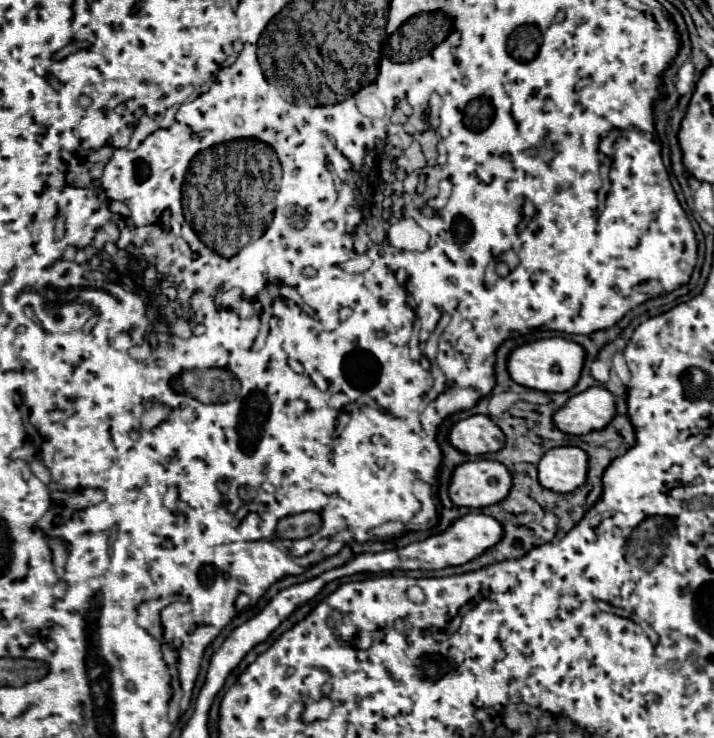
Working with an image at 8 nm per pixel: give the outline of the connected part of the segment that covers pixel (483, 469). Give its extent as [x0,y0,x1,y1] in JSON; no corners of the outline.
[450,460,510,508]

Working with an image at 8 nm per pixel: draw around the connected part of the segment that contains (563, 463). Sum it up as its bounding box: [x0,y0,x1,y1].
[538,446,588,492]

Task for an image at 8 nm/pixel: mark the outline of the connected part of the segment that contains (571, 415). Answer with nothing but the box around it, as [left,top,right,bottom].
[556,386,616,434]

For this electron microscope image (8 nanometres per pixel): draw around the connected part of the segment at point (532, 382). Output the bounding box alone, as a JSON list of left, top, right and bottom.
[508,338,586,392]

